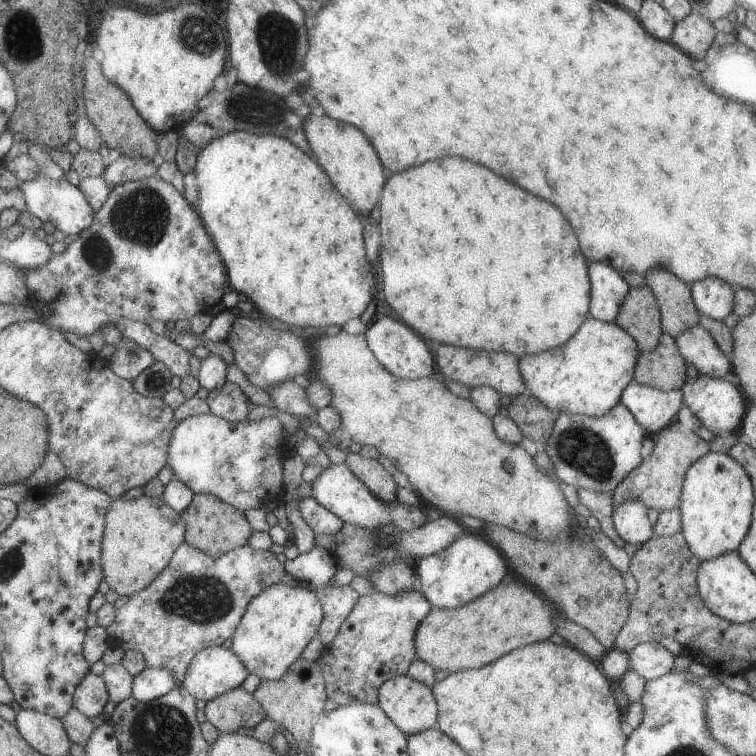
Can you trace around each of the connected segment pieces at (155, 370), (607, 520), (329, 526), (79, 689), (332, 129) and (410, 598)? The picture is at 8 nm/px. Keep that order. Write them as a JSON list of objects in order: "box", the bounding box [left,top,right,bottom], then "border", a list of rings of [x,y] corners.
[{"box":[132,361,173,399],"border":[[[154,361],[152,366],[140,372],[132,381],[134,390],[142,396],[151,399],[162,399],[163,396],[173,387],[170,385],[170,378],[173,374],[162,361]]]},{"box":[577,489,619,542],"border":[[[579,489],[577,494],[580,502],[591,510],[591,516],[596,517],[606,536],[609,536],[615,542],[619,542],[619,534],[612,524],[613,509],[615,508],[612,494],[597,493],[584,489]]]},{"box":[298,496,344,535],"border":[[[313,496],[300,498],[298,510],[316,535],[335,535],[344,524],[341,518],[326,510]]]},{"box":[73,672,109,719],"border":[[[90,672],[76,687],[73,707],[92,719],[95,716],[102,716],[104,706],[108,701],[109,694],[104,679]]]},{"box":[303,112,387,216],"border":[[[312,112],[303,119],[304,130],[314,158],[331,178],[336,190],[361,216],[368,216],[380,202],[387,177],[377,150],[357,126],[334,120],[324,112]]]},{"box":[317,590,433,707],"border":[[[377,590],[374,594],[369,596],[361,596],[356,606],[352,609],[352,612],[348,615],[348,618],[344,620],[340,630],[337,632],[334,642],[331,642],[326,646],[326,652],[322,654],[322,657],[317,660],[319,667],[322,669],[325,678],[325,687],[327,688],[327,698],[334,701],[339,707],[348,706],[352,703],[370,703],[373,705],[379,704],[379,688],[388,679],[406,675],[410,665],[417,659],[415,649],[415,634],[422,619],[433,609],[433,606],[428,602],[428,599],[419,591],[406,591],[397,595],[385,595]]]}]

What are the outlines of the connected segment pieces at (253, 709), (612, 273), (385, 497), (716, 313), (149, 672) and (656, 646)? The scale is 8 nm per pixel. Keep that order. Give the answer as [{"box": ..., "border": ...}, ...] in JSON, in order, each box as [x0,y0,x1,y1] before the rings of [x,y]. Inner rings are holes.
[{"box":[205,686,265,733],"border":[[[241,686],[208,701],[205,715],[221,733],[232,733],[238,728],[255,728],[265,718],[260,702]]]},{"box":[588,262,629,323],"border":[[[595,262],[588,269],[591,282],[589,316],[614,323],[629,291],[629,284],[612,265]]]},{"box":[345,453,398,505],"border":[[[348,453],[345,463],[380,502],[387,505],[398,502],[394,477],[377,460],[365,459],[360,453]]]},{"box":[690,277,735,321],"border":[[[706,277],[690,284],[691,295],[700,314],[723,321],[733,312],[735,292],[722,279]]]},{"box":[133,667,178,702],"border":[[[146,667],[133,676],[133,697],[140,702],[148,702],[168,694],[178,686],[173,676],[166,669]]]},{"box":[629,642,675,681],"border":[[[659,642],[638,643],[629,652],[629,668],[647,681],[674,670],[675,656]]]}]

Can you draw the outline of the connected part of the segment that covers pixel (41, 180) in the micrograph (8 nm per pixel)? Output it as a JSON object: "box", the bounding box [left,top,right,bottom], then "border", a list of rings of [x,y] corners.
{"box":[19,177,95,236],"border":[[[38,177],[31,181],[21,181],[19,189],[24,193],[29,212],[40,218],[42,222],[51,222],[65,235],[77,236],[81,230],[86,230],[93,223],[95,210],[90,206],[80,187],[73,185],[66,178]]]}

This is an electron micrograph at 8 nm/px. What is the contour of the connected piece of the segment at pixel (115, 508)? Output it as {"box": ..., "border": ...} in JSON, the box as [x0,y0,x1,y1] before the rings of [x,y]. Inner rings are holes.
{"box":[102,494,186,596],"border":[[[144,494],[140,495],[138,498],[135,499],[113,499],[111,505],[109,506],[107,517],[106,517],[106,524],[105,524],[105,531],[103,534],[103,543],[102,543],[102,562],[103,562],[103,578],[109,584],[110,589],[117,592],[119,596],[122,595],[130,596],[144,590],[147,586],[150,586],[154,579],[160,574],[170,562],[170,559],[174,556],[176,549],[185,542],[185,532],[186,532],[186,525],[182,516],[182,513],[176,512],[173,508],[170,508],[164,501],[162,497],[148,497]]]}

